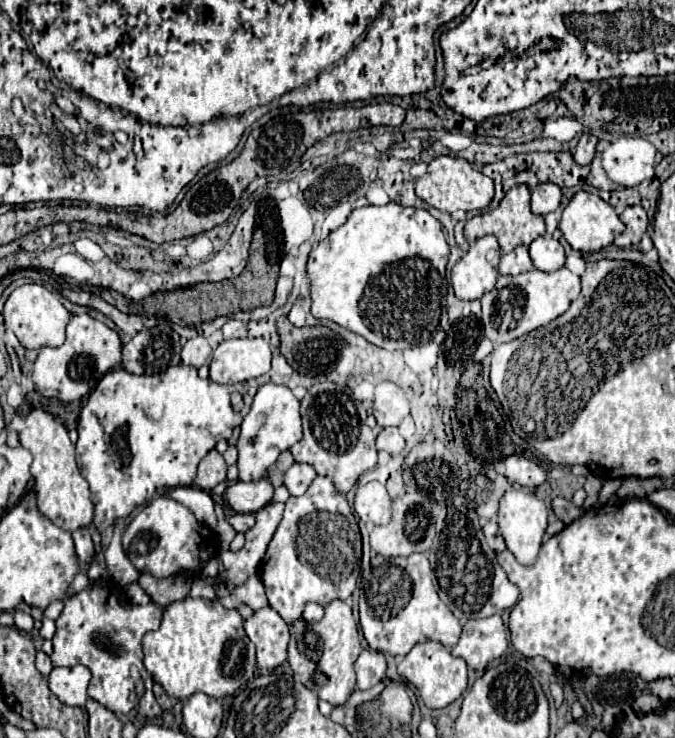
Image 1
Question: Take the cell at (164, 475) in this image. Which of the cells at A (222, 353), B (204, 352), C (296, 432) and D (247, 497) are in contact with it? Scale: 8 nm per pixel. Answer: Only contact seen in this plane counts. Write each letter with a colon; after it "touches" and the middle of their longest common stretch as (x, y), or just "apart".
A: touches (221, 384)
B: touches (190, 365)
C: touches (247, 412)
D: apart

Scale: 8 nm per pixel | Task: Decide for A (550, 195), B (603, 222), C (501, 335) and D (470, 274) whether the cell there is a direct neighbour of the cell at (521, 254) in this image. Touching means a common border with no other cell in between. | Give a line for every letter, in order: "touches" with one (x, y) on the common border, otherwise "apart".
A: apart
B: apart
C: touches (516, 274)
D: touches (498, 264)

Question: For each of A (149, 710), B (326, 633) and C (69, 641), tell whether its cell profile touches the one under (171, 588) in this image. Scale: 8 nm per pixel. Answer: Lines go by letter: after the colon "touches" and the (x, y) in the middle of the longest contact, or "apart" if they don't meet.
A: apart
B: apart
C: touches (157, 605)

